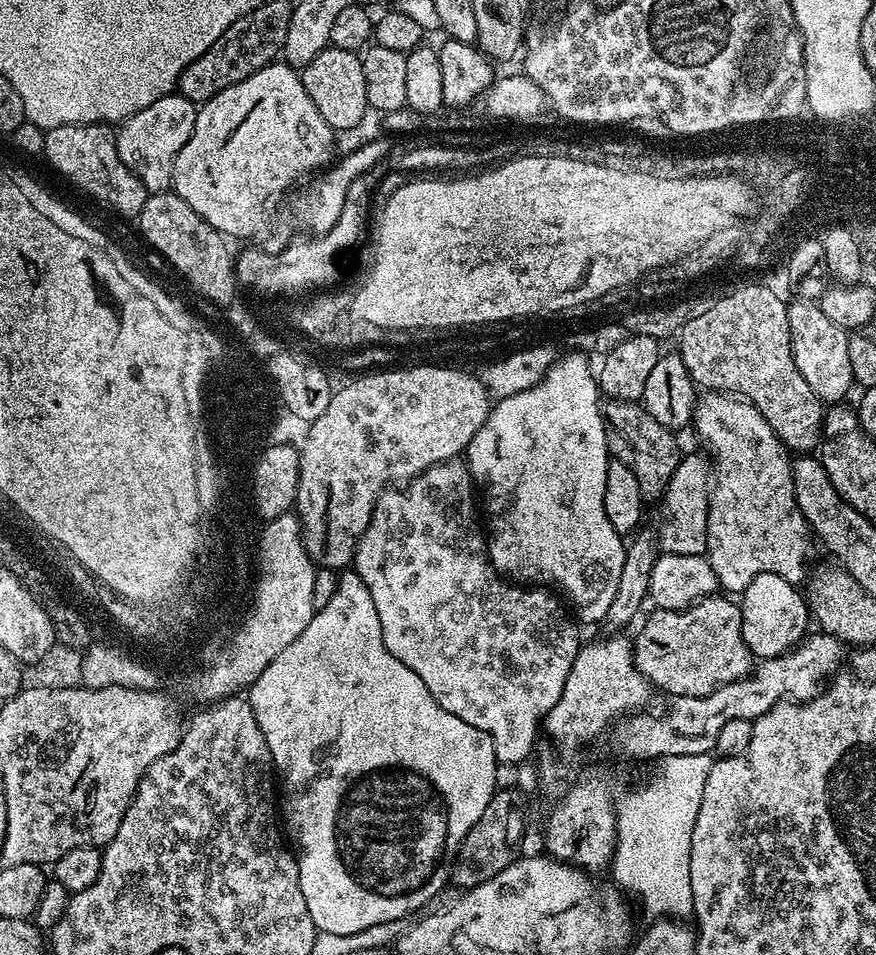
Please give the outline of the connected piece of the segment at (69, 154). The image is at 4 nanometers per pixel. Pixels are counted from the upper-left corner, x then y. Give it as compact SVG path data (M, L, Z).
M70 122L66 126L49 128L44 134L43 155L69 180L84 192L89 192L96 200L109 204L120 216L139 217L142 206L148 201L149 191L142 182L118 158L116 132L107 123L78 124Z

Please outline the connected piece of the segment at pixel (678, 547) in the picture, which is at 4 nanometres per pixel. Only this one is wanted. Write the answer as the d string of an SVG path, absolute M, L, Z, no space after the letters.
M685 455L664 488L664 521L660 524L660 530L658 529L658 548L661 553L704 556L708 551L710 464L701 456Z

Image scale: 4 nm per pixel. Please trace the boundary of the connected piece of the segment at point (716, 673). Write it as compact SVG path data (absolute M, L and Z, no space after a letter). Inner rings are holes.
M713 594L691 603L687 608L656 608L648 617L643 617L644 625L636 632L636 640L631 641L632 657L645 680L653 689L661 688L669 692L669 697L705 696L723 684L743 680L749 675L754 657L742 638L740 629L740 606L735 599L724 594Z

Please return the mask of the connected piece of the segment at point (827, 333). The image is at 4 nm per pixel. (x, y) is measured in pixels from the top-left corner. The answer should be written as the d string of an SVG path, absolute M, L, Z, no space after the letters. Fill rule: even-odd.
M793 299L788 304L788 321L790 322L792 357L794 358L794 366L798 368L798 374L802 374L802 378L806 378L806 383L810 385L810 390L814 390L816 397L825 405L831 406L841 403L845 399L843 396L851 388L854 388L852 371L850 370L848 332L845 329L834 326L834 322L830 322L830 318L826 318L826 314L822 314L819 303L815 300Z

